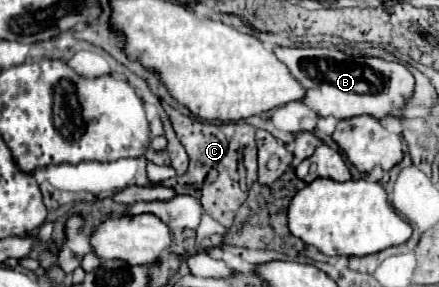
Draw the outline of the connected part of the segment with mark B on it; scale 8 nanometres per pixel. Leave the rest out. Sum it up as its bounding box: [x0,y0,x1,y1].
[275,48,415,118]

